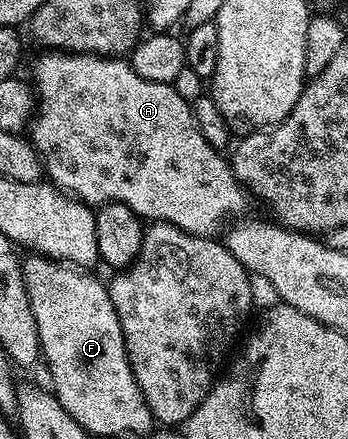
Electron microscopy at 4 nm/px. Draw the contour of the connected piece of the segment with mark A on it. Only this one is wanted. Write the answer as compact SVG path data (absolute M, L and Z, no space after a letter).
M42 52L42 55L34 62L32 89L36 95L36 109L30 120L28 137L38 155L42 157L45 177L63 194L69 194L70 197L85 202L91 208L99 208L109 202L119 202L127 205L142 220L167 222L184 232L195 234L201 238L214 238L221 235L231 220L241 219L245 215L242 213L246 210L246 198L248 199L246 187L241 186L236 180L234 169L230 167L229 161L219 151L214 150L212 144L208 144L208 140L204 140L204 136L200 136L200 128L194 119L191 103L185 102L180 96L180 92L174 90L173 85L156 84L152 80L144 80L144 76L136 76L129 61L118 56Z

